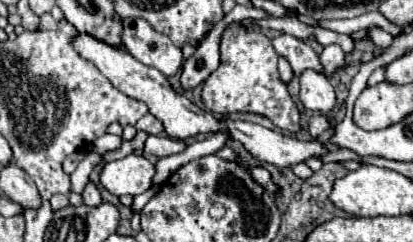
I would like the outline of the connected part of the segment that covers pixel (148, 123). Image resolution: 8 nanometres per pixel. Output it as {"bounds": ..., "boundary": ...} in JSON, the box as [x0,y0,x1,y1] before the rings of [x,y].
{"bounds":[135,113,163,135],"boundary":[[[147,113],[145,117],[141,117],[141,119],[135,123],[135,129],[137,129],[137,131],[145,131],[147,135],[161,135],[161,133],[163,133],[163,123],[157,121],[151,113]]]}

